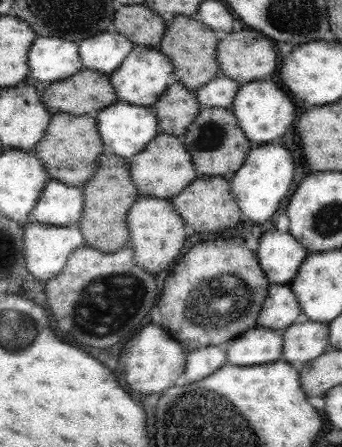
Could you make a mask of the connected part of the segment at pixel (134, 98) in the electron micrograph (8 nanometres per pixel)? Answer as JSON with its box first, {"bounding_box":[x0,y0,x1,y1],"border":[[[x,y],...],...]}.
{"bounding_box":[108,45,171,107],"border":[[[135,45],[116,69],[108,74],[108,78],[119,102],[151,107],[168,86],[167,79],[171,74],[171,62],[158,49]]]}

